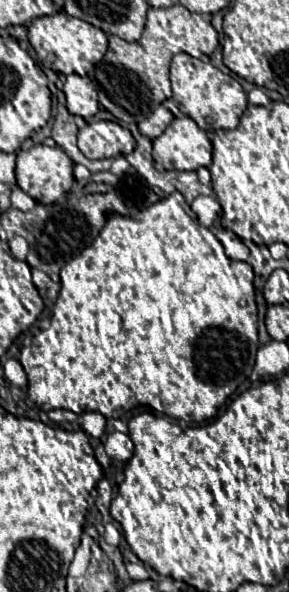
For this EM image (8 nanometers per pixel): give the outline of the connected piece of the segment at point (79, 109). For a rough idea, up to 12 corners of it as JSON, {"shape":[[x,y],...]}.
{"shape":[[68,75],[66,107],[88,119],[98,113],[96,87],[88,77]]}

